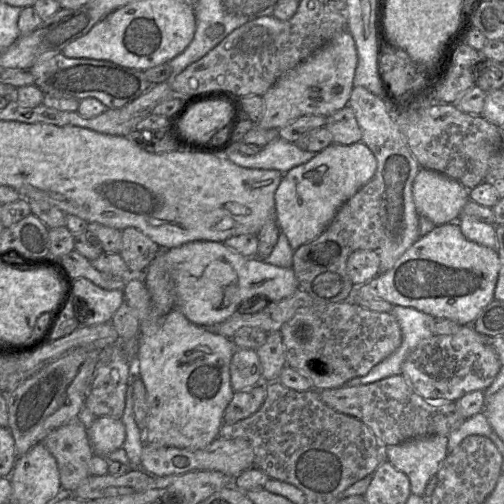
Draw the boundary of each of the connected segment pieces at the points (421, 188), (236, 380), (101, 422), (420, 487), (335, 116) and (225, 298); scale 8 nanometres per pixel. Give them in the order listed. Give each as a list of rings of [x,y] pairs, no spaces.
[[[421,168],[414,180],[413,199],[420,217],[428,218],[436,226],[457,221],[459,216],[462,214],[462,209],[464,205],[468,200],[470,200],[469,190],[457,180],[449,178],[448,176],[441,174],[440,172],[436,172],[427,168]]]
[[[237,348],[230,362],[230,382],[234,392],[262,381],[261,363],[256,350]]]
[[[90,417],[86,430],[94,455],[101,457],[107,457],[121,448],[126,438],[125,426],[121,419]]]
[[[446,436],[416,438],[386,446],[387,460],[410,481],[413,494],[424,496],[428,480],[436,476],[447,456]]]
[[[349,105],[328,116],[325,128],[336,144],[350,145],[362,140],[361,129]]]
[[[197,240],[181,246],[161,249],[166,270],[176,288],[176,308],[192,323],[212,327],[237,311],[242,301],[264,296],[268,301],[280,301],[293,295],[300,287],[290,268],[279,267],[258,256],[246,257],[224,242]]]

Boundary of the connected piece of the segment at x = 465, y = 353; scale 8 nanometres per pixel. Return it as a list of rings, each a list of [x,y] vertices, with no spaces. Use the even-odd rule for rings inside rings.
[[[462,325],[462,327],[460,327],[460,330],[457,331],[454,334],[450,334],[450,335],[433,335],[428,339],[425,339],[423,341],[421,341],[406,357],[406,359],[404,360],[404,362],[402,363],[402,370],[401,370],[401,374],[403,375],[407,381],[411,384],[411,386],[413,387],[413,389],[424,399],[426,399],[427,401],[452,401],[455,402],[458,399],[460,399],[462,396],[464,396],[465,394],[469,393],[469,392],[473,392],[473,391],[485,391],[494,381],[494,379],[496,378],[499,370],[500,370],[500,361],[499,358],[496,354],[496,352],[494,351],[494,349],[487,344],[487,339],[486,337],[491,337],[491,336],[483,336],[480,333],[478,333],[472,325]]]

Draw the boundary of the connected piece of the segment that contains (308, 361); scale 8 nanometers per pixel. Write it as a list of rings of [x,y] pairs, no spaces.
[[[341,301],[336,303],[315,302],[312,306],[299,309],[294,316],[284,323],[280,329],[284,345],[286,365],[290,366],[303,376],[307,377],[315,390],[338,388],[355,377],[366,375],[375,365],[394,353],[402,344],[402,331],[400,325],[391,312],[376,312],[362,307],[353,301]]]

